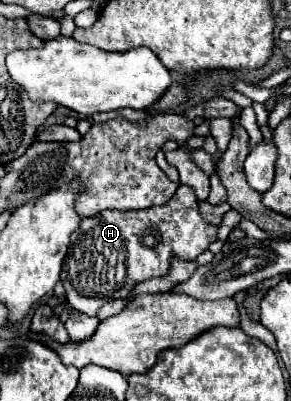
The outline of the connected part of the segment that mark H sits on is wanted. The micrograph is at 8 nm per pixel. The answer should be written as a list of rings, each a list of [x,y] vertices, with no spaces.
[[[181,185],[173,195],[173,199],[169,199],[169,203],[161,207],[151,207],[141,211],[107,209],[95,217],[83,219],[81,227],[71,235],[71,245],[61,271],[61,283],[65,287],[67,301],[73,305],[73,309],[85,315],[97,315],[99,307],[105,301],[125,297],[129,289],[133,289],[139,281],[151,277],[163,277],[165,273],[169,273],[171,257],[193,261],[197,255],[207,251],[209,245],[217,241],[217,229],[219,229],[217,225],[211,225],[201,217],[195,191],[187,185]]]

